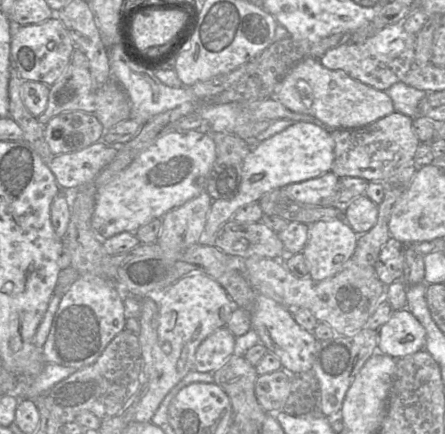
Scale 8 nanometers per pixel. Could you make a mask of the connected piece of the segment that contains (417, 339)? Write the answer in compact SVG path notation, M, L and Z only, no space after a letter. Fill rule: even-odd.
M393 310L389 321L378 330L378 351L400 359L424 349L426 330L408 310Z

